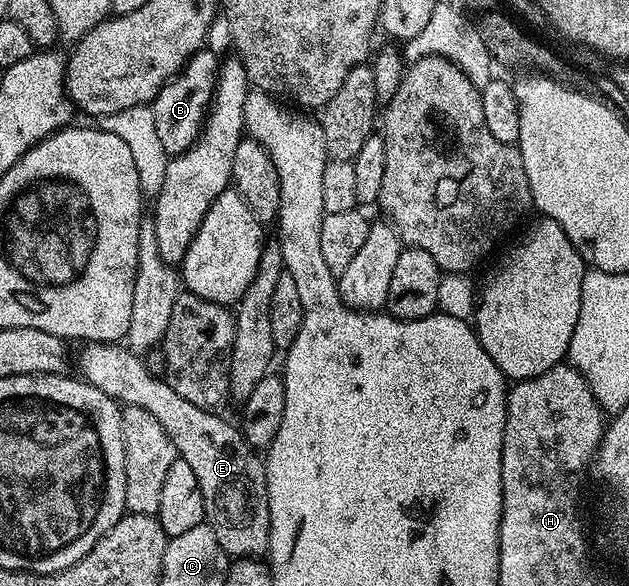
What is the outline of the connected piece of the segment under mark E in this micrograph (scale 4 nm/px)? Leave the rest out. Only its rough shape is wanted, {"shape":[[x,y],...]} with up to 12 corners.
{"shape":[[89,342],[80,379],[147,410],[191,466],[231,558],[269,550],[262,457],[120,343]]}

